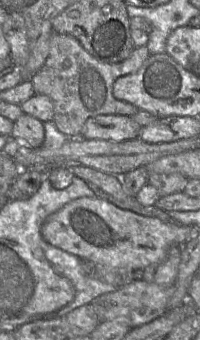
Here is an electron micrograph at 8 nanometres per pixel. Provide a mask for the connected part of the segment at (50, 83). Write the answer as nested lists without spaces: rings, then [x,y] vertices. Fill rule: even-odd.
[[[53,32],[49,54],[44,66],[30,79],[35,94],[48,96],[53,103],[53,122],[69,139],[81,137],[87,119],[98,115],[133,117],[139,110],[135,105],[113,95],[114,82],[122,76],[137,72],[149,58],[147,46],[137,47],[132,55],[120,63],[105,63],[89,54],[74,37]]]

